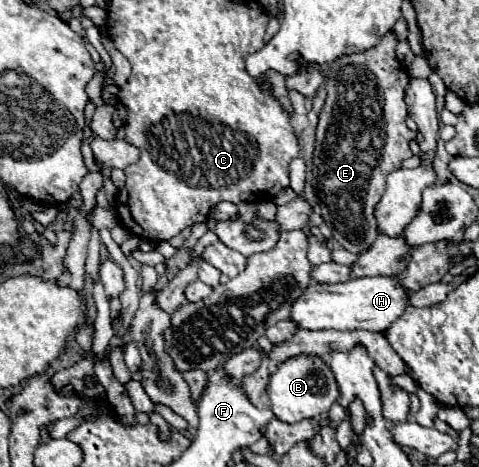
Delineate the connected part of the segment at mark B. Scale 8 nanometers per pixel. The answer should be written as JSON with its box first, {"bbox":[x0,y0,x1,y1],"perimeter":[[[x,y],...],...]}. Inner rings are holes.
{"bbox":[268,356,338,424],"perimeter":[[[298,356],[282,362],[278,370],[270,376],[268,396],[274,416],[282,422],[294,424],[306,418],[318,418],[320,414],[328,412],[330,406],[338,400],[338,384],[334,382],[332,370],[320,358]]]}

